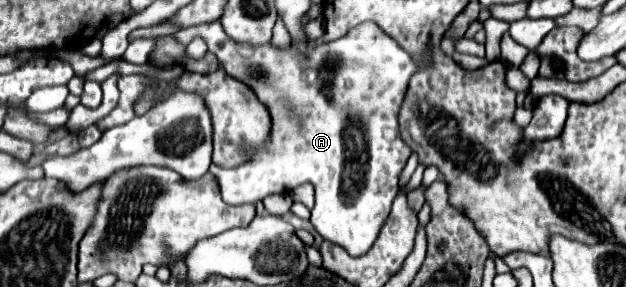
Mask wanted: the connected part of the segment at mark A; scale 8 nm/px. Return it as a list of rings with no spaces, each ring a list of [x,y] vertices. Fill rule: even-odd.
[[[220,22],[182,28],[174,34],[174,38],[184,46],[188,46],[194,36],[204,38],[208,50],[216,54],[218,62],[230,76],[248,84],[256,92],[258,100],[266,104],[272,118],[270,142],[246,164],[238,168],[221,168],[211,163],[210,172],[220,184],[222,200],[228,204],[254,204],[270,194],[286,194],[292,188],[310,182],[316,188],[316,206],[312,208],[312,226],[316,232],[332,244],[342,246],[350,256],[364,256],[388,218],[392,200],[400,190],[400,172],[412,154],[412,150],[400,138],[396,112],[404,100],[410,78],[416,74],[422,62],[416,62],[374,22],[360,24],[344,38],[314,48],[306,58],[302,58],[294,48],[276,50],[272,44],[260,48],[236,44],[224,34]],[[322,70],[328,72],[328,80],[322,78]]]

